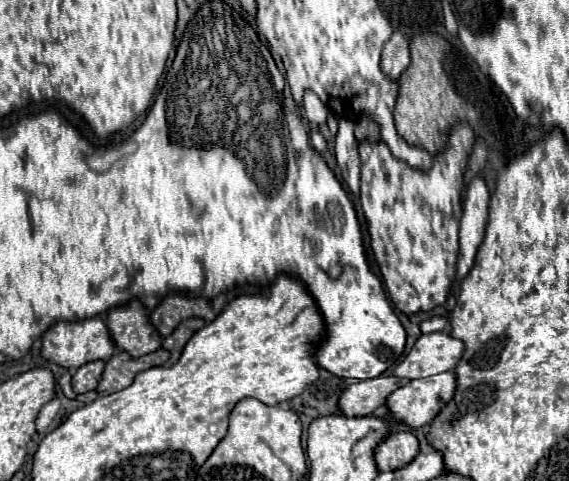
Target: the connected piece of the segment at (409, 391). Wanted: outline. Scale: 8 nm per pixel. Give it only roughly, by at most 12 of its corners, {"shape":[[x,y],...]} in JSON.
{"shape":[[453,371],[415,379],[387,399],[393,417],[423,427],[451,401]]}

